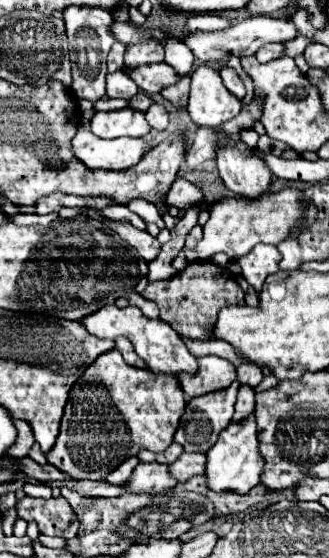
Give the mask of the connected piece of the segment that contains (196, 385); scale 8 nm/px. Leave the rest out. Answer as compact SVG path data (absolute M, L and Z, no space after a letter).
M209 354L197 358L197 362L199 370L195 374L177 374L181 388L189 398L227 388L235 380L235 366L225 358Z

